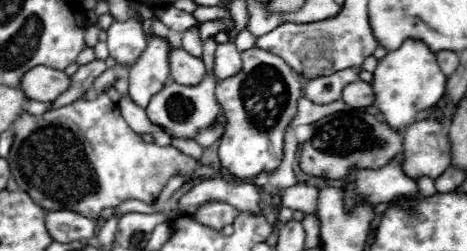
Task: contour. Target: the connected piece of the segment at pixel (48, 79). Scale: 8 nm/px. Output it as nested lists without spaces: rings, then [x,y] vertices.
[[[36,65],[24,73],[20,79],[20,89],[28,99],[36,101],[54,101],[70,85],[70,77],[64,71]]]

